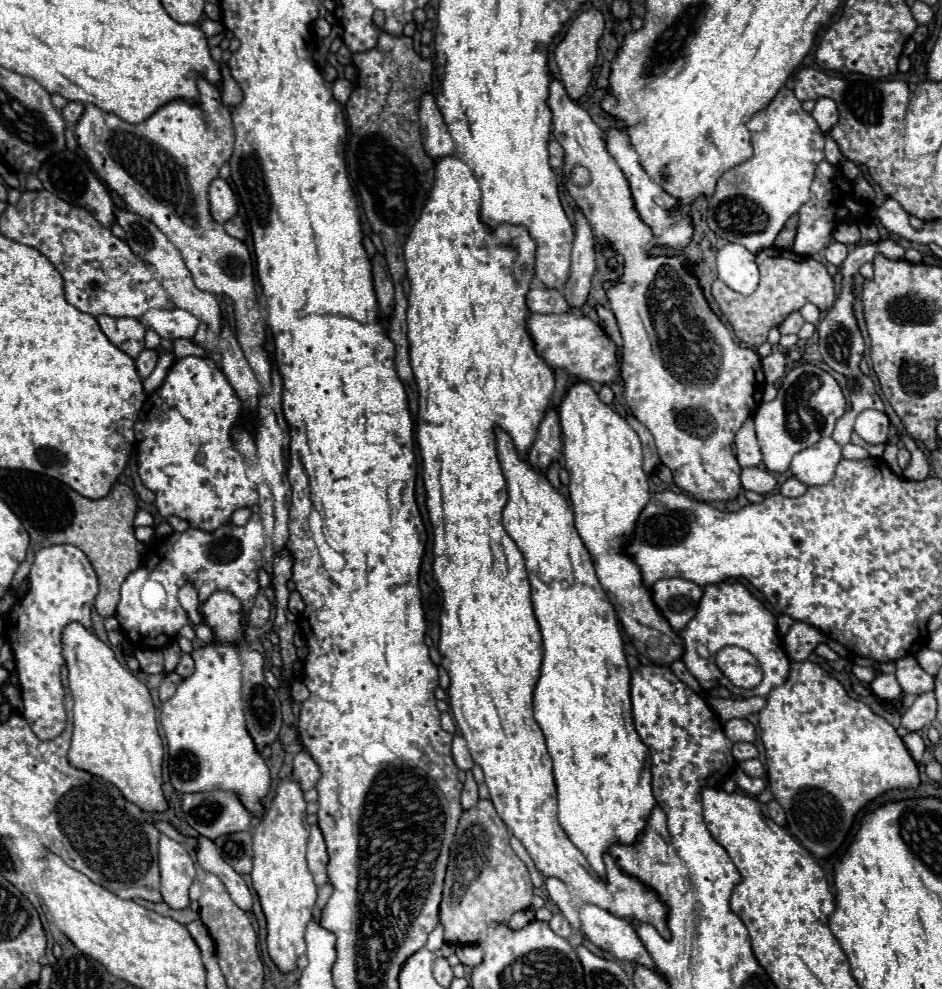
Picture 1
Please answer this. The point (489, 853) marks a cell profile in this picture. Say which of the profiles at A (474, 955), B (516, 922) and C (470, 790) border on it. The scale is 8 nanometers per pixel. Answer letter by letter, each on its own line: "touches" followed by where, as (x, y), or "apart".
A: touches (468, 943)
B: touches (517, 912)
C: touches (472, 806)

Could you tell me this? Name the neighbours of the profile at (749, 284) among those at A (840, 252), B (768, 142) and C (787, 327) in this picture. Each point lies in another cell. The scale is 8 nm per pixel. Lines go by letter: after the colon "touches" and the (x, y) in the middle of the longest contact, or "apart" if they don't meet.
A: apart
B: touches (743, 246)
C: apart

